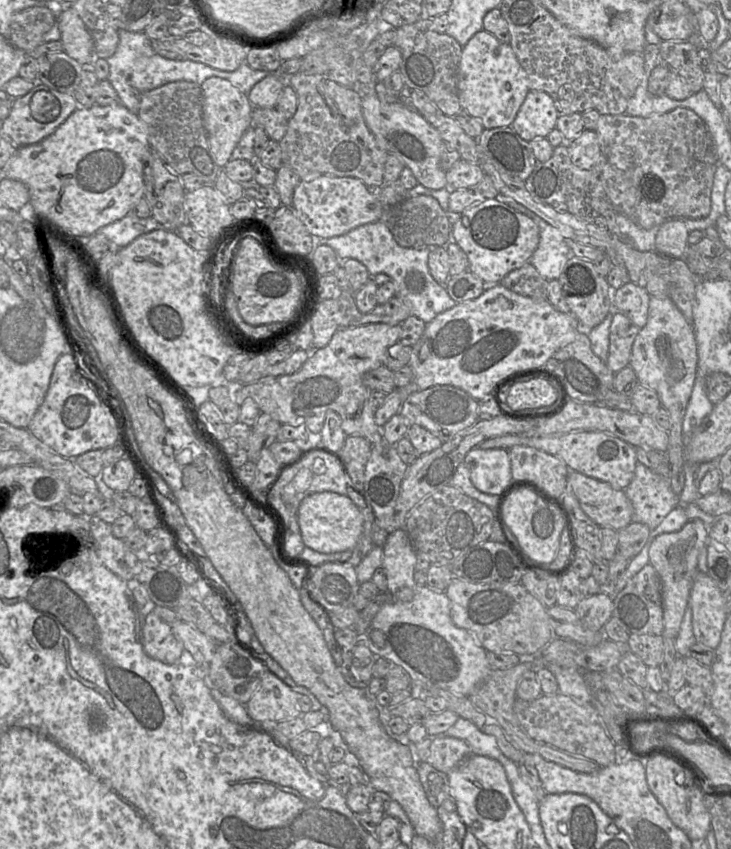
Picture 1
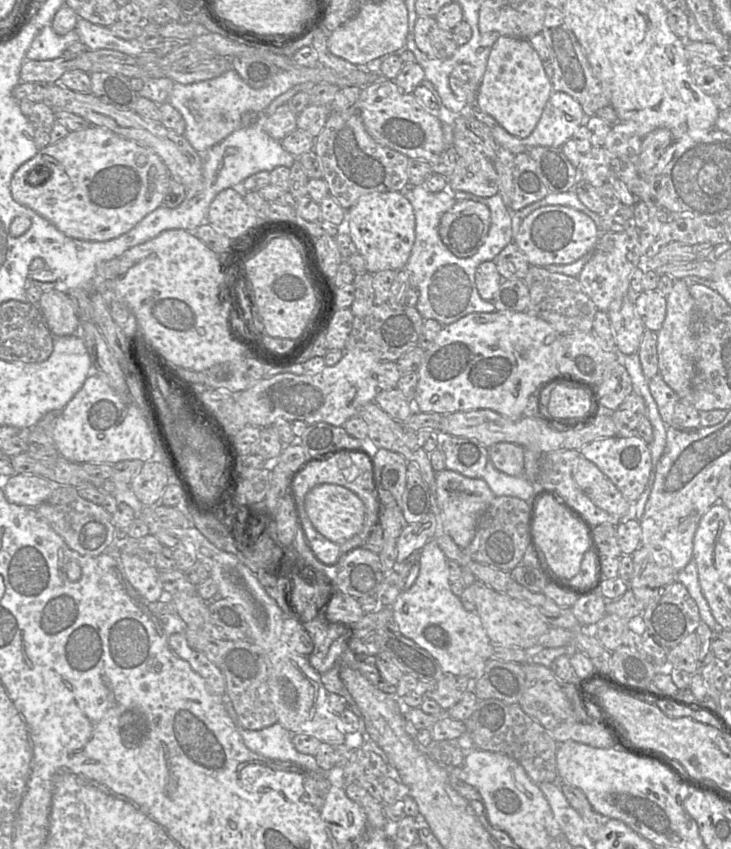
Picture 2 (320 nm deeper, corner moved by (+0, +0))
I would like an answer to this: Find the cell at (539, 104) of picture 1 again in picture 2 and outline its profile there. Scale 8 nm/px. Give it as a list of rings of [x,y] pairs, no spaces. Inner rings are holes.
[[[553,91],[535,129],[527,138],[513,136],[499,124],[490,128],[490,133],[500,147],[509,150],[514,155],[528,153],[529,150],[538,146],[561,148],[582,125],[586,124],[588,117],[580,103],[572,96],[564,92]]]

